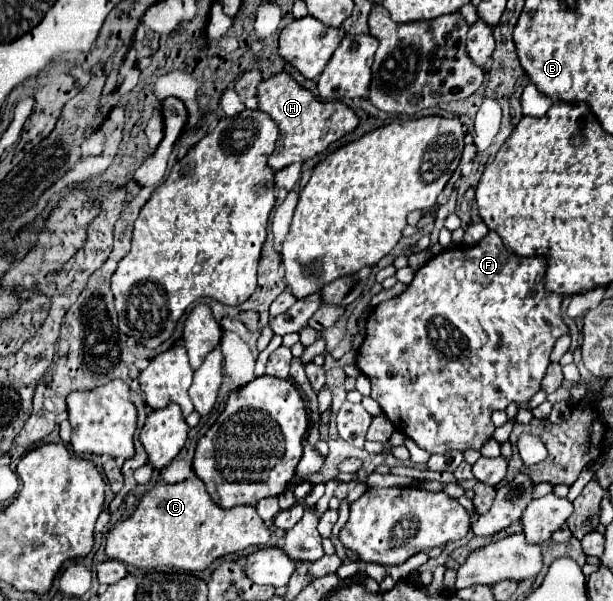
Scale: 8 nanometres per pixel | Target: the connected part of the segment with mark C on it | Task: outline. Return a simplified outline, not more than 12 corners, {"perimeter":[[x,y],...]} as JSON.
{"perimeter":[[199,477],[163,483],[107,533],[139,569],[195,573],[267,543],[255,507],[223,509]]}

